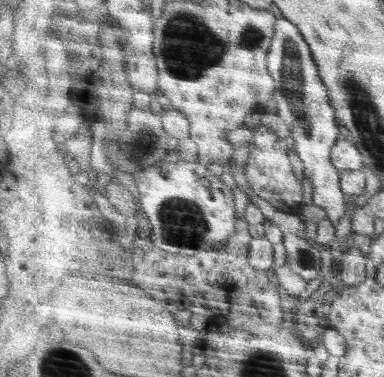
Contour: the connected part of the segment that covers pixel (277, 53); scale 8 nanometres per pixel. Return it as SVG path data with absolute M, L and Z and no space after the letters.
M285 16L278 20L278 38L274 38L273 48L269 50L269 69L277 79L277 94L274 99L278 113L290 127L292 146L300 156L304 173L315 190L314 203L325 209L328 220L338 226L350 212L344 199L346 193L341 187L342 175L331 157L333 148L342 137L341 122L337 108L332 104L329 88L312 56L310 44L304 40L298 26Z

